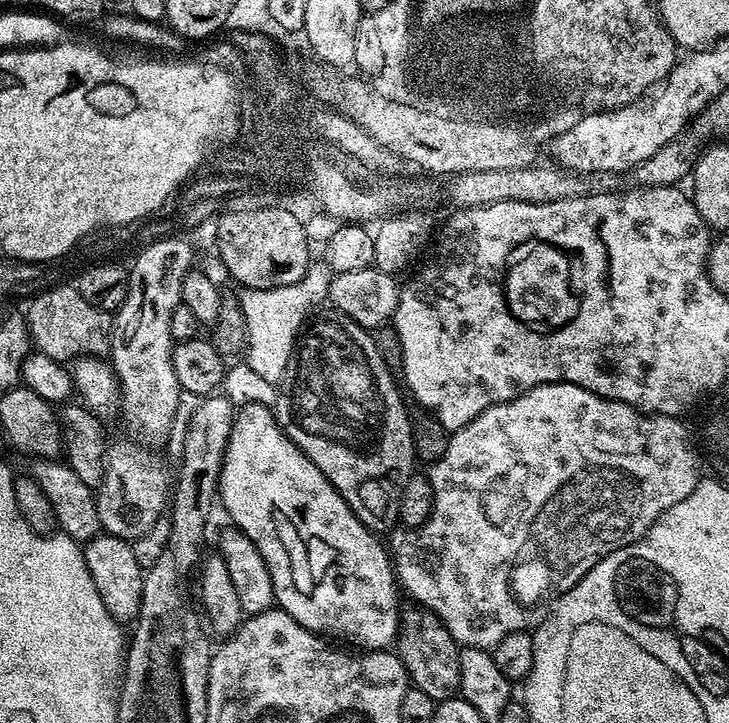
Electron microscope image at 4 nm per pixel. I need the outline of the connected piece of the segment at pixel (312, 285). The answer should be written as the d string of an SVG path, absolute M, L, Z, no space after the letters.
M325 259L311 261L296 283L276 285L272 288L244 288L240 292L238 307L244 318L244 360L261 378L279 385L303 329L304 314L316 304L327 301L330 282L335 273Z

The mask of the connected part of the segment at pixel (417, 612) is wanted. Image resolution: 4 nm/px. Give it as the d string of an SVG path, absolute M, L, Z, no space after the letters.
M423 606L405 607L400 614L400 635L398 637L398 655L406 666L408 679L418 690L430 694L438 702L451 700L460 690L460 653L461 645L444 628L428 608Z

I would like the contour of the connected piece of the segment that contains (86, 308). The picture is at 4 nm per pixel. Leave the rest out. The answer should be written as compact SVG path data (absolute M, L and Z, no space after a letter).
M74 286L48 288L32 300L26 311L28 335L35 351L61 362L72 362L82 356L107 357L112 351L113 313L96 308Z

